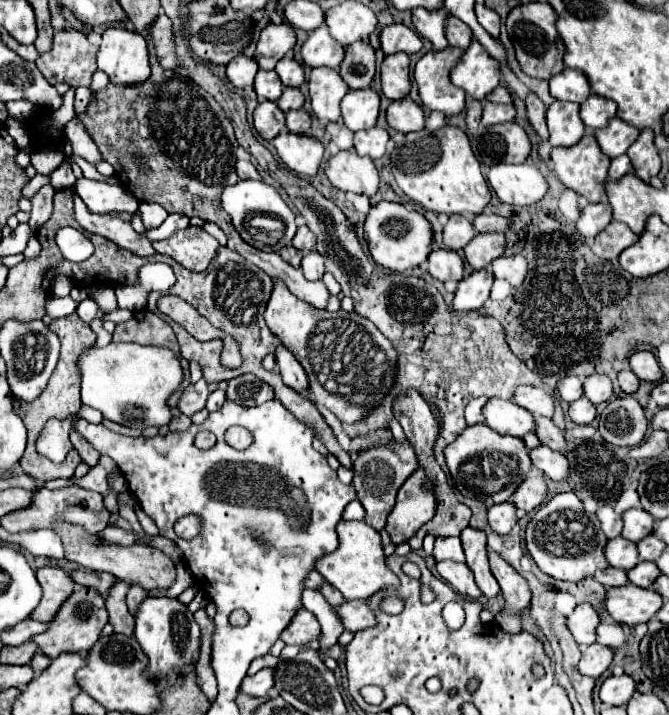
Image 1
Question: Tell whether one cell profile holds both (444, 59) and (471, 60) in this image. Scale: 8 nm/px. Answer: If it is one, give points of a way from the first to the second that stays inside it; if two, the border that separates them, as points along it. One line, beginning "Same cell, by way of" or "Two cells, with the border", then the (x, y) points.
Two cells, with the border (464, 51), (461, 59), (452, 69), (450, 79), (457, 88), (462, 88), (466, 92), (468, 98)

